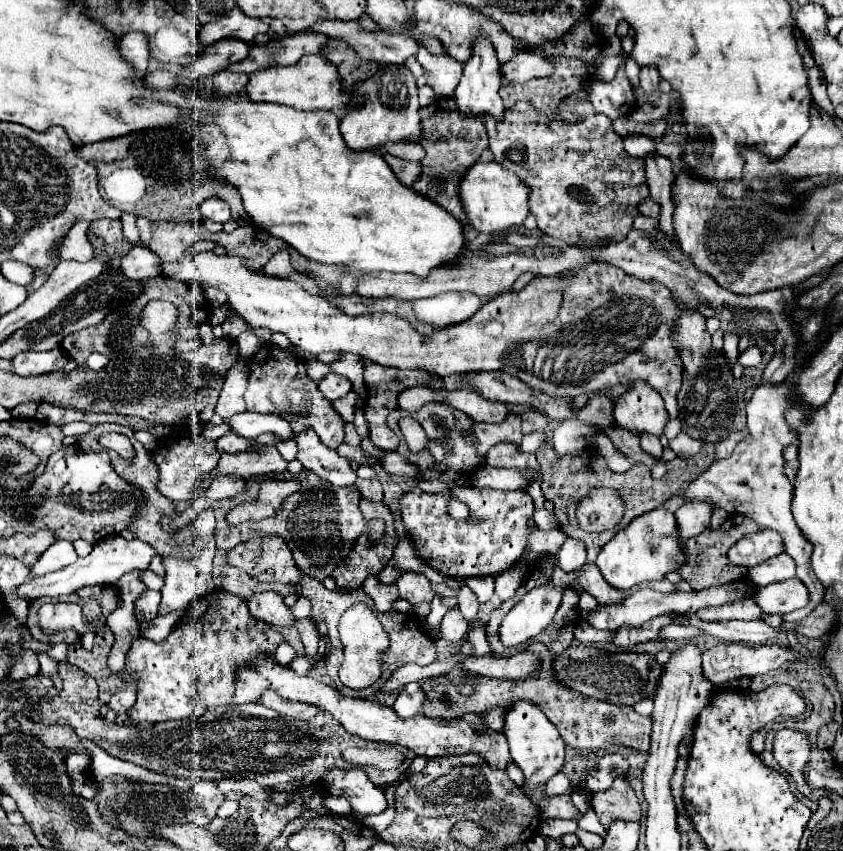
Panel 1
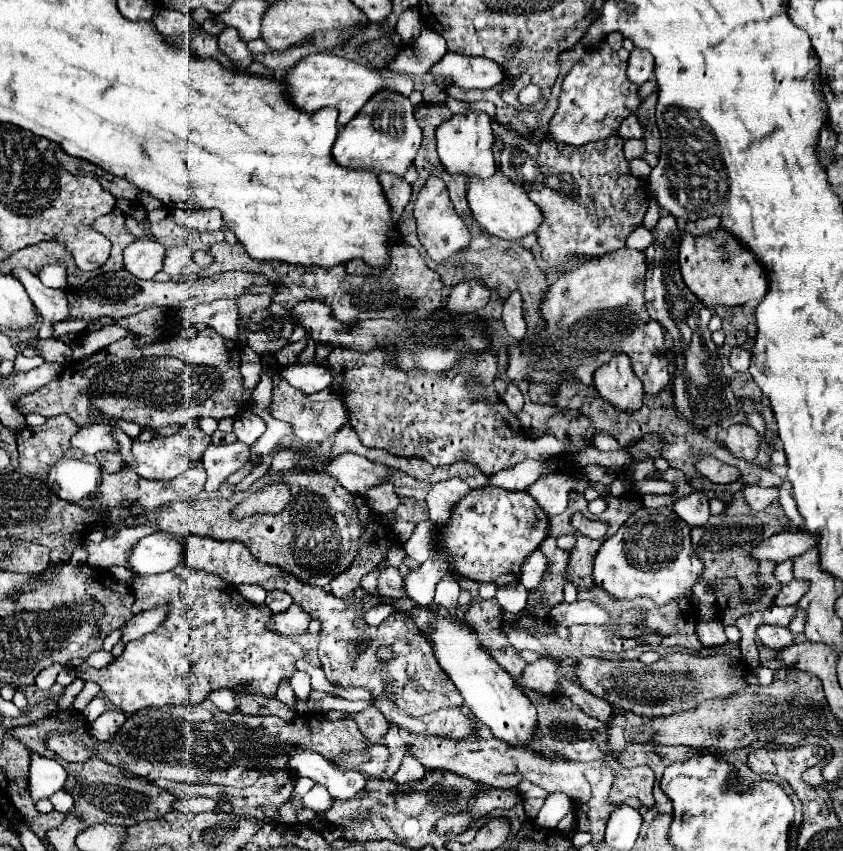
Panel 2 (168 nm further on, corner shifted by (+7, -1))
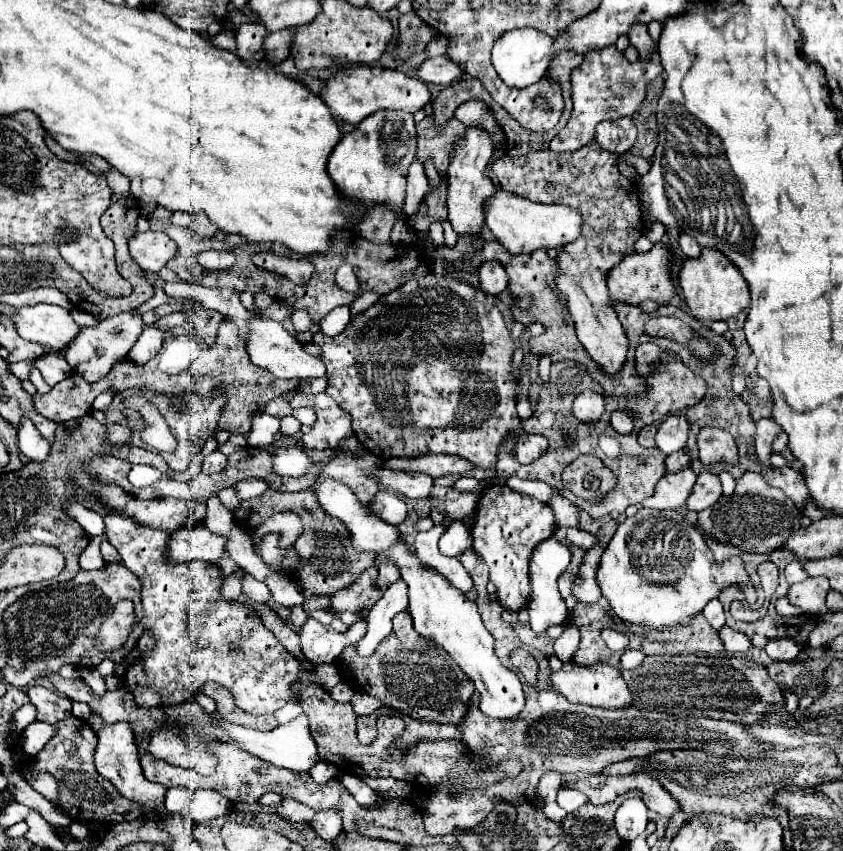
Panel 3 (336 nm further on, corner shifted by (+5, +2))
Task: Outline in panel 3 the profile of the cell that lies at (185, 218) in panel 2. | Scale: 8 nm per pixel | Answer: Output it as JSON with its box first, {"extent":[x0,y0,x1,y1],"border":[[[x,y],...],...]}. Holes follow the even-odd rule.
{"extent":[171,212,195,228],"border":[[[173,212],[171,222],[177,226],[183,226],[183,228],[191,228],[191,226],[195,226],[195,216],[185,214],[185,212]]]}

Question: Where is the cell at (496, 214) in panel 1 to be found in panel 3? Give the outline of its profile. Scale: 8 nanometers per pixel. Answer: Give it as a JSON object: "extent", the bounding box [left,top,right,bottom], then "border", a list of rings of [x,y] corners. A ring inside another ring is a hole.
{"extent":[485,190,581,254],"border":[[[497,190],[495,196],[487,200],[485,226],[511,254],[527,254],[539,248],[561,248],[573,242],[581,230],[581,214],[565,204],[539,204],[513,192]]]}

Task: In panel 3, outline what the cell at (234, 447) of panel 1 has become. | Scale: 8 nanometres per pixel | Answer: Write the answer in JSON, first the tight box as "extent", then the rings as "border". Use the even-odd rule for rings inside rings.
{"extent":[203,450,227,474],"border":[[[215,450],[215,452],[211,452],[211,454],[205,458],[205,462],[203,462],[203,472],[205,472],[205,474],[215,474],[215,472],[221,472],[225,466],[227,466],[227,456],[225,456],[223,452]]]}

